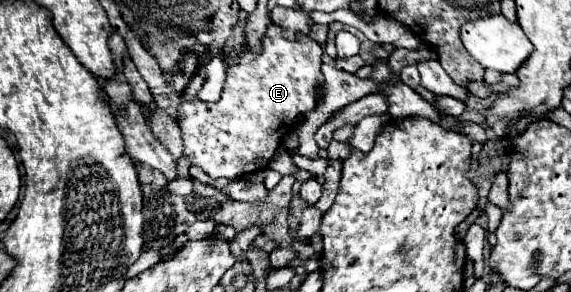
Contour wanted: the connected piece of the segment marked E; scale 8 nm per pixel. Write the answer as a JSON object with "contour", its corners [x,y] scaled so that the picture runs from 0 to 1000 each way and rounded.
{"contour":[[[469,89],[466,116],[459,123],[459,164],[452,178],[441,178],[441,164],[431,158],[396,233],[396,281],[382,349],[354,349],[340,336],[315,356],[312,432],[322,479],[322,534],[329,541],[329,555],[354,575],[368,610],[389,603],[399,616],[466,575],[515,411],[525,390],[550,377],[567,281],[560,226],[564,158],[557,158],[532,116],[518,116],[515,137],[504,137],[490,89]]]}

